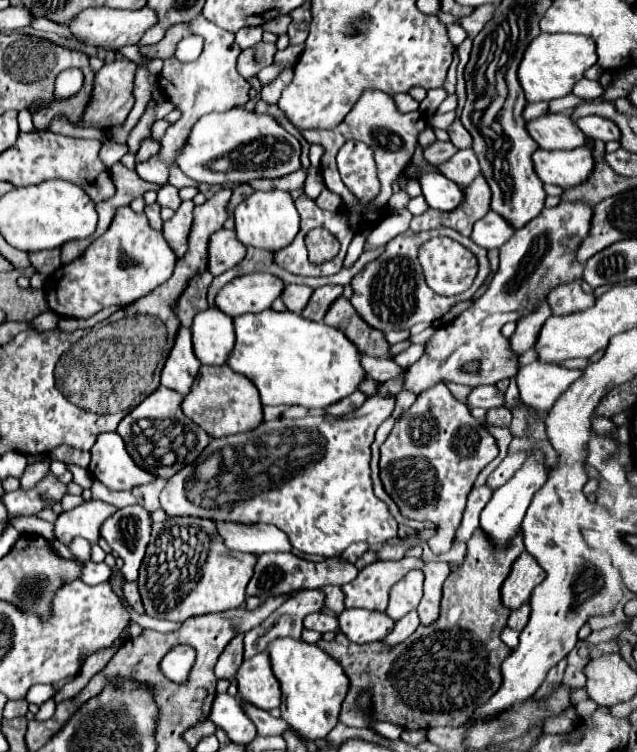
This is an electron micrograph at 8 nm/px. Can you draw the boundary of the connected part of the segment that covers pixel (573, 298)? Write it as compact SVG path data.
M581 280L567 284L565 288L555 288L547 300L553 316L567 316L573 312L581 312L595 304L595 298L581 290Z

